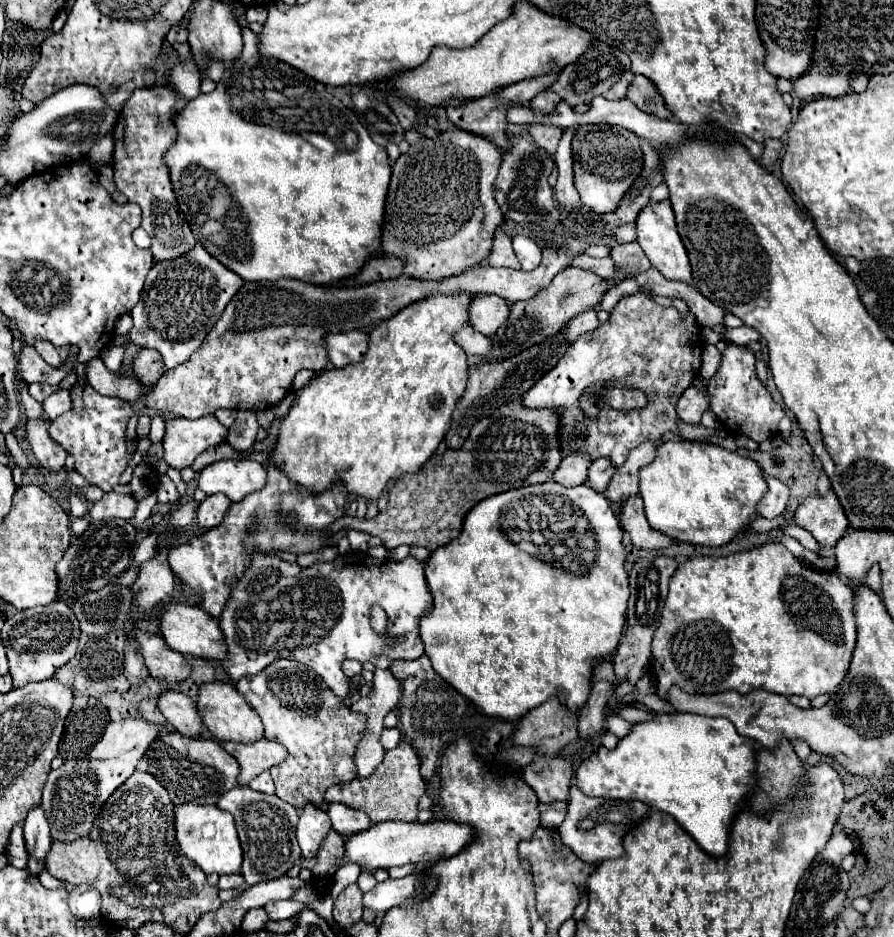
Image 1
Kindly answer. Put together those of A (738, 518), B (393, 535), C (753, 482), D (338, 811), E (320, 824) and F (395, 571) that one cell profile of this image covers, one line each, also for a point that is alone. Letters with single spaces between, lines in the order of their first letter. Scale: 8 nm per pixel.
A C
B
D
E
F

